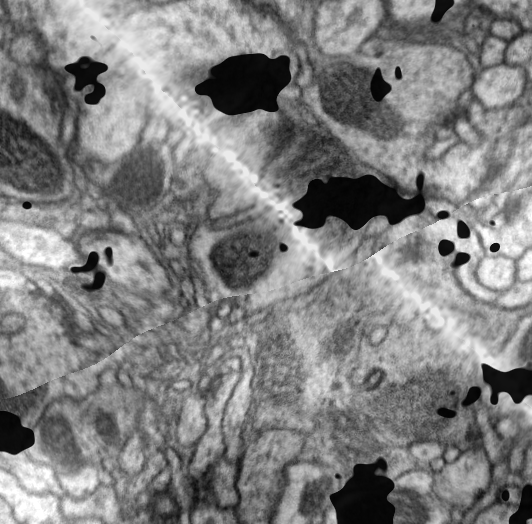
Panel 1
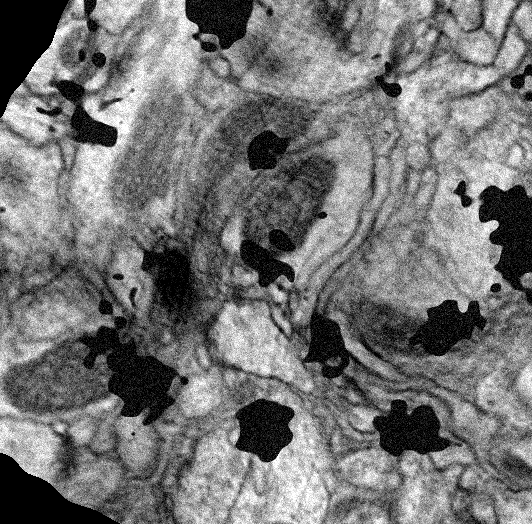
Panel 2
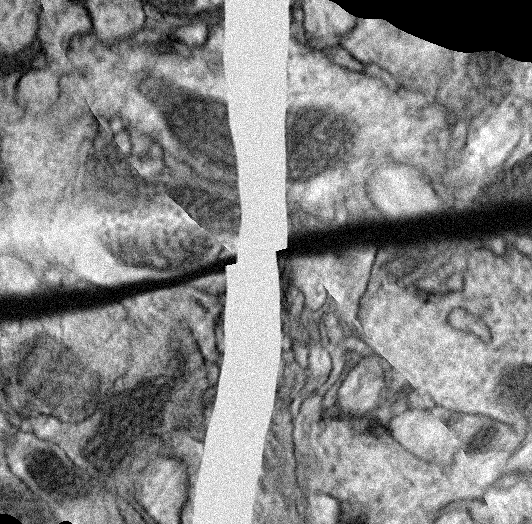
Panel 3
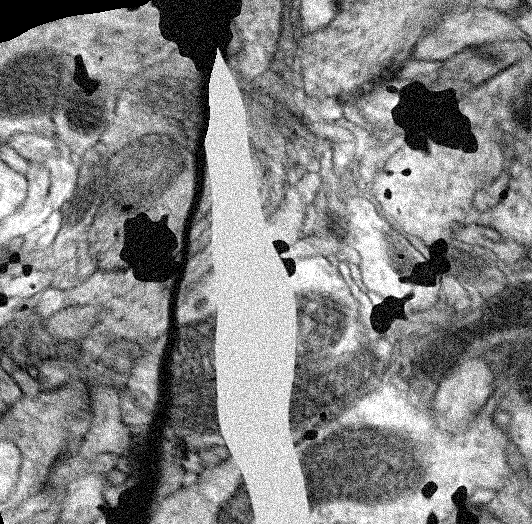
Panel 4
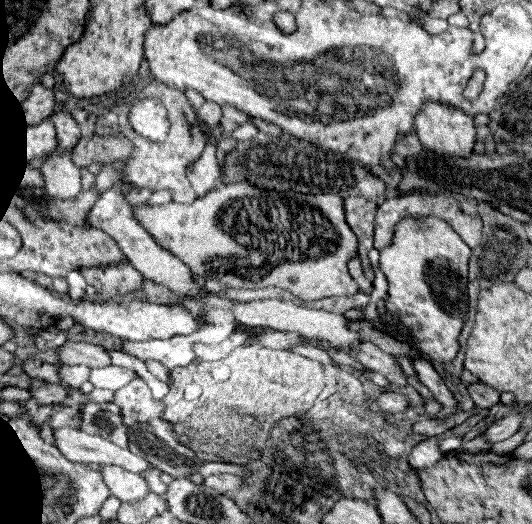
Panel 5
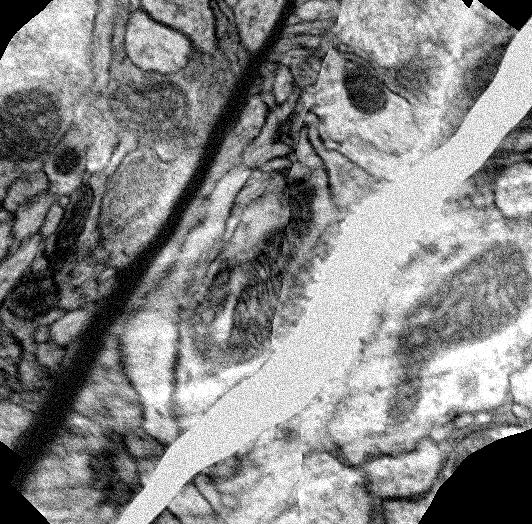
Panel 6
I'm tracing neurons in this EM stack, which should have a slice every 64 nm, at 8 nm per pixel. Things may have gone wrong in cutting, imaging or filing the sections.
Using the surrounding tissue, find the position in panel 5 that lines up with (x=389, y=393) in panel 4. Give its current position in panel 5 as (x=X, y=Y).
(x=368, y=147)

